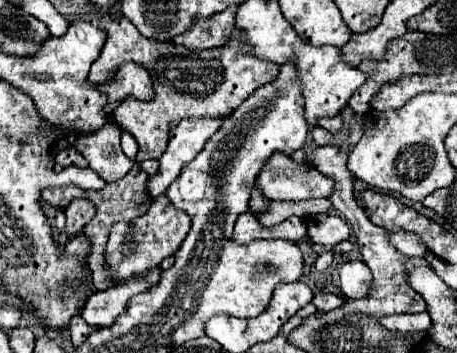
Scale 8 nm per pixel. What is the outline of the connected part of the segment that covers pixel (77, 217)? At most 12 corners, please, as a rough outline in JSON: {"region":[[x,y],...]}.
{"region":[[70,202],[64,232],[76,236],[94,214],[92,202]]}

